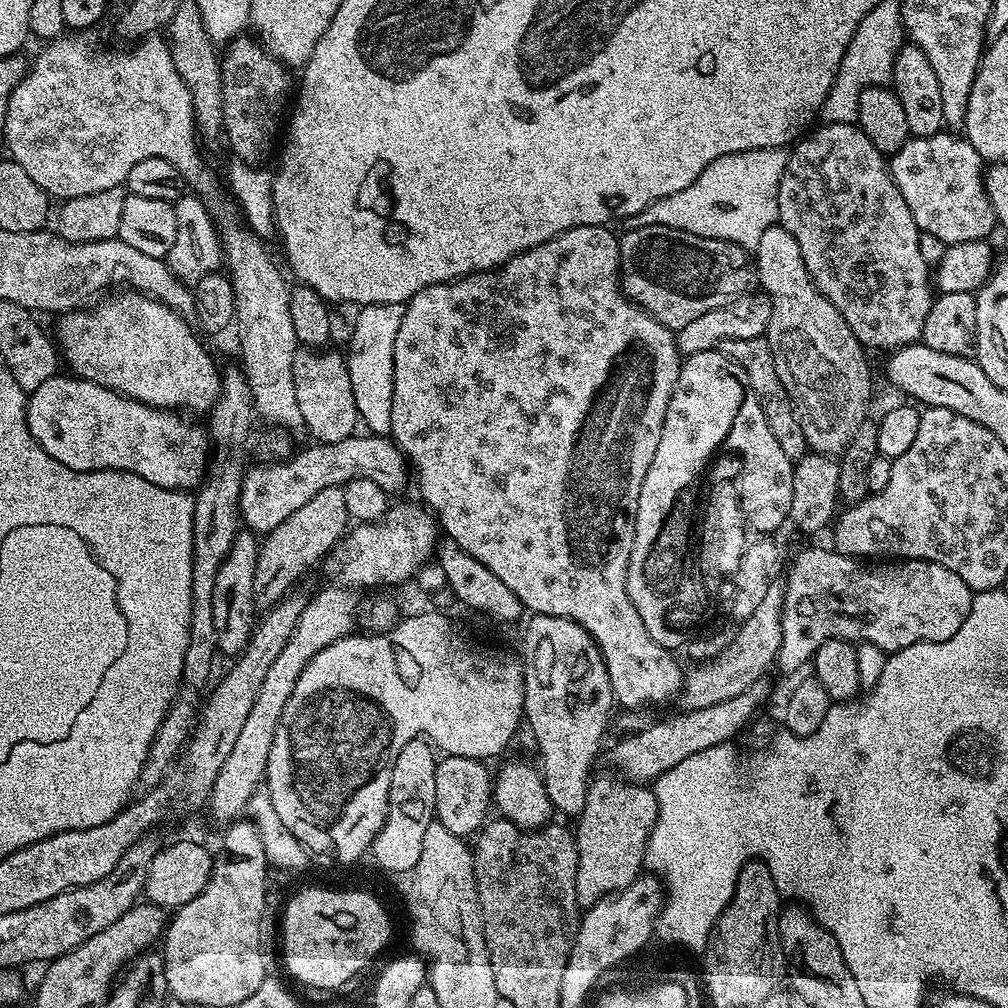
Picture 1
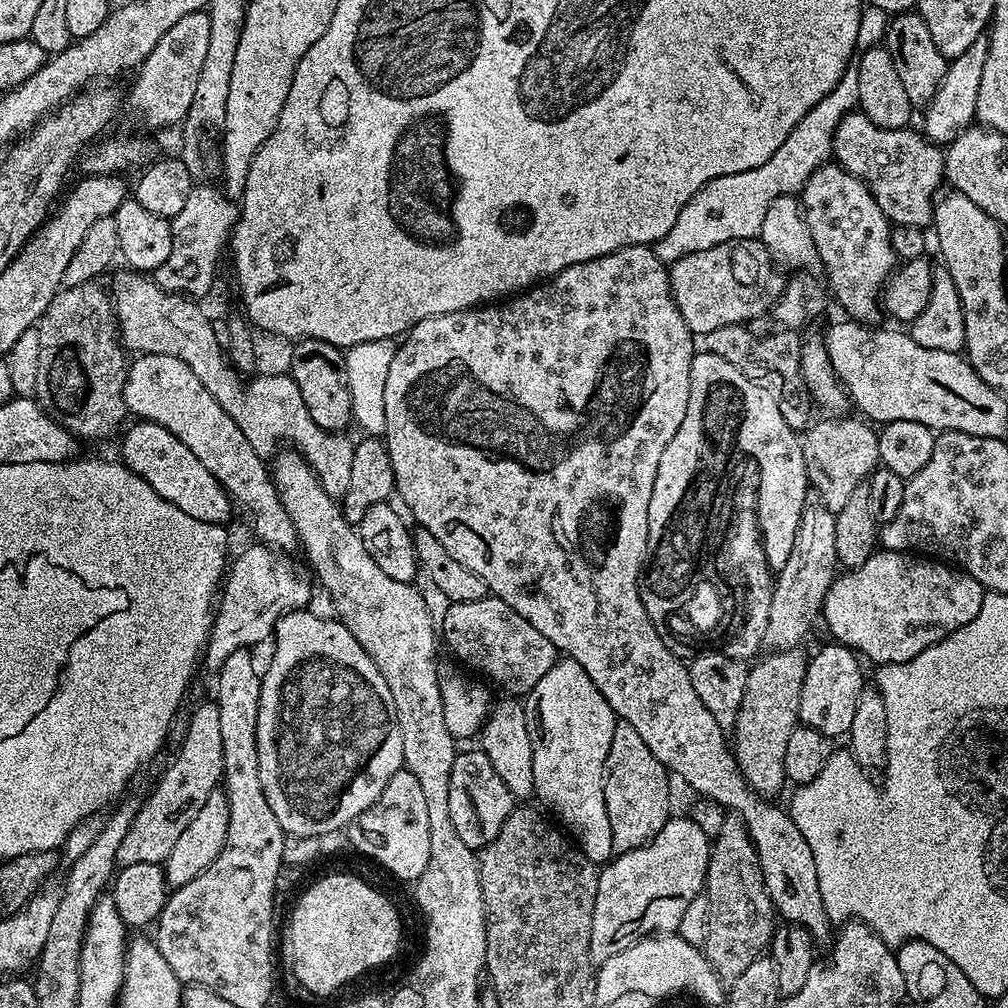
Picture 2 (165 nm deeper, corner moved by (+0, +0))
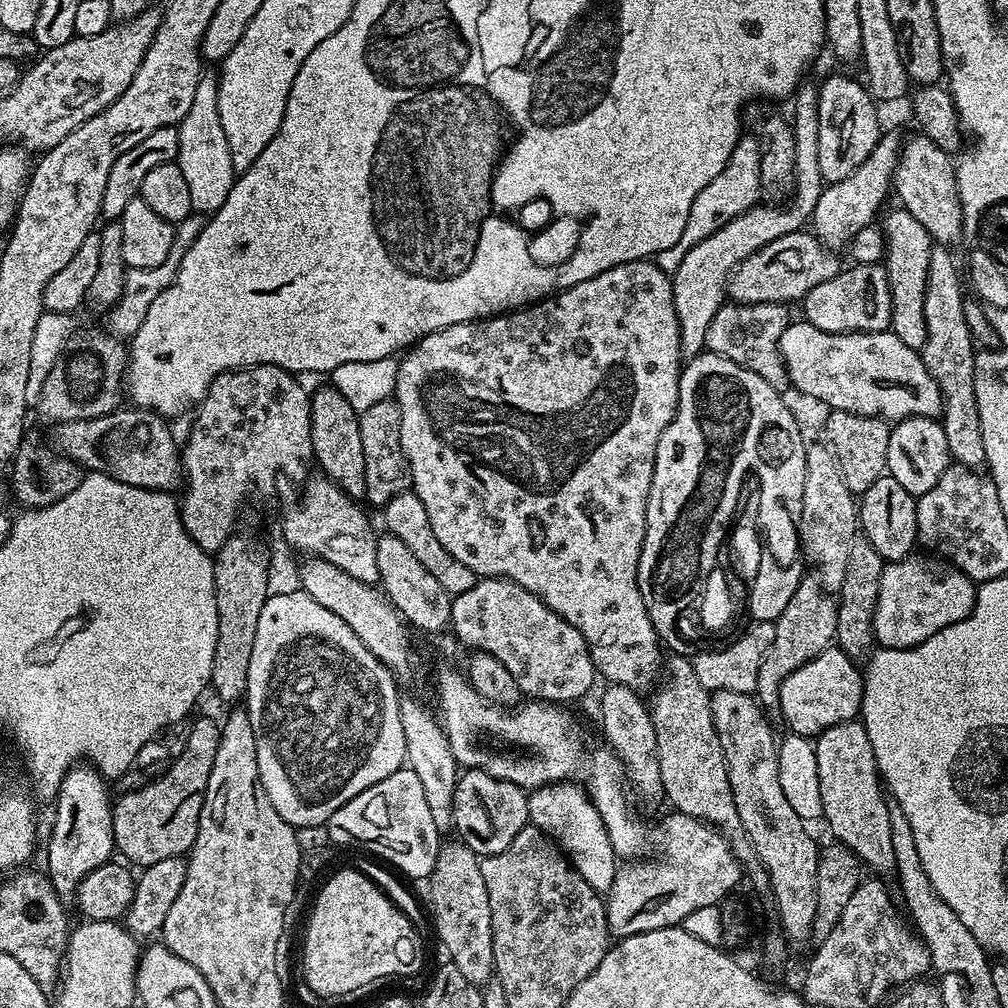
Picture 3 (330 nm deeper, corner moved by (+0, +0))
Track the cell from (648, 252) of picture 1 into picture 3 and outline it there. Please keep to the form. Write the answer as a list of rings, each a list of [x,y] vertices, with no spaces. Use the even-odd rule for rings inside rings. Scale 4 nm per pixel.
[[[811,231],[782,234],[782,238],[774,238],[774,242],[762,246],[737,264],[728,277],[727,295],[737,304],[774,302],[791,305],[792,300],[803,301],[814,286],[819,286],[840,273],[842,264],[836,261],[835,256],[837,255],[824,247]]]

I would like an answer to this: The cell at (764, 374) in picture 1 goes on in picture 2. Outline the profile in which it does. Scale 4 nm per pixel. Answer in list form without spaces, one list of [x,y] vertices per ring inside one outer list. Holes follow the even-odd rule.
[[[731,324],[722,326],[718,330],[710,330],[710,334],[702,337],[703,351],[713,352],[715,356],[724,356],[742,374],[755,378],[764,385],[764,389],[772,395],[778,402],[778,411],[782,413],[782,418],[786,418],[786,426],[790,426],[798,434],[803,433],[805,429],[813,423],[814,405],[812,395],[808,392],[808,387],[804,384],[804,379],[800,373],[800,346],[801,337],[796,337],[797,333],[792,330],[773,330],[766,336],[754,334],[744,324]]]

